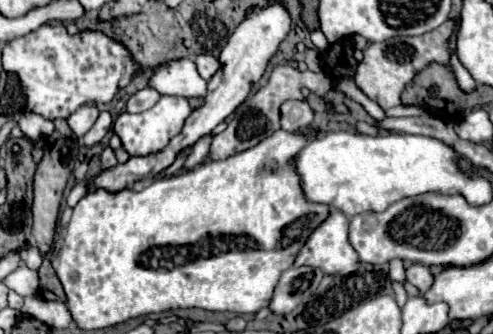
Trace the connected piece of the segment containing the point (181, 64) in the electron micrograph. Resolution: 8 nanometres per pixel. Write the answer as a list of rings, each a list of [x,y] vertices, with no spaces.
[[[178,60],[160,66],[158,72],[150,78],[150,86],[156,88],[160,94],[204,98],[208,84],[198,74],[196,64],[192,60]]]

